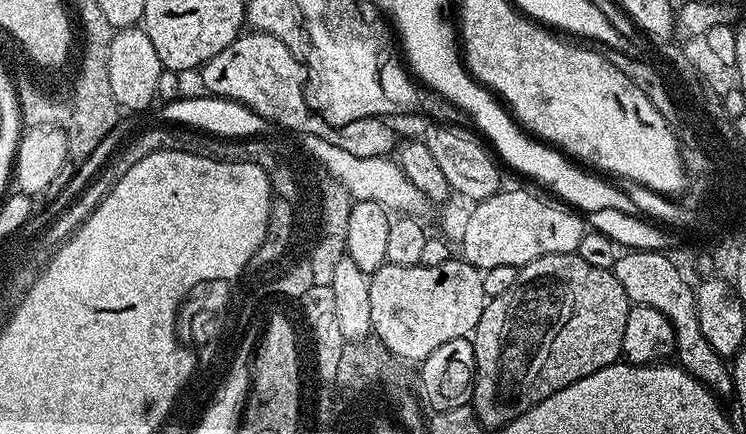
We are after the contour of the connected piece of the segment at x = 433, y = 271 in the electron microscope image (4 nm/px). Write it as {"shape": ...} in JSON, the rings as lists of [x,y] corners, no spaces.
{"shape":[[[451,258],[442,262],[440,266],[423,266],[420,263],[414,266],[394,266],[385,262],[378,271],[371,273],[368,285],[370,286],[370,322],[372,323],[372,332],[377,340],[386,345],[399,358],[406,358],[413,362],[423,362],[427,356],[434,354],[438,346],[446,346],[446,342],[454,342],[471,337],[478,326],[478,318],[482,318],[482,310],[486,303],[486,297],[482,290],[482,278],[484,277],[481,269],[475,268],[473,264],[468,264],[462,258]]]}

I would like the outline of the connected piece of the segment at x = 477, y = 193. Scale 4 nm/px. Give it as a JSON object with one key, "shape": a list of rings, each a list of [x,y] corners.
{"shape":[[[419,115],[393,116],[390,123],[401,137],[422,142],[422,146],[430,150],[430,155],[437,160],[442,175],[445,176],[446,182],[450,182],[457,197],[465,196],[466,199],[472,200],[471,202],[481,202],[501,191],[500,172],[496,169],[497,161],[489,145],[475,131],[467,127],[440,124],[436,120]]]}

